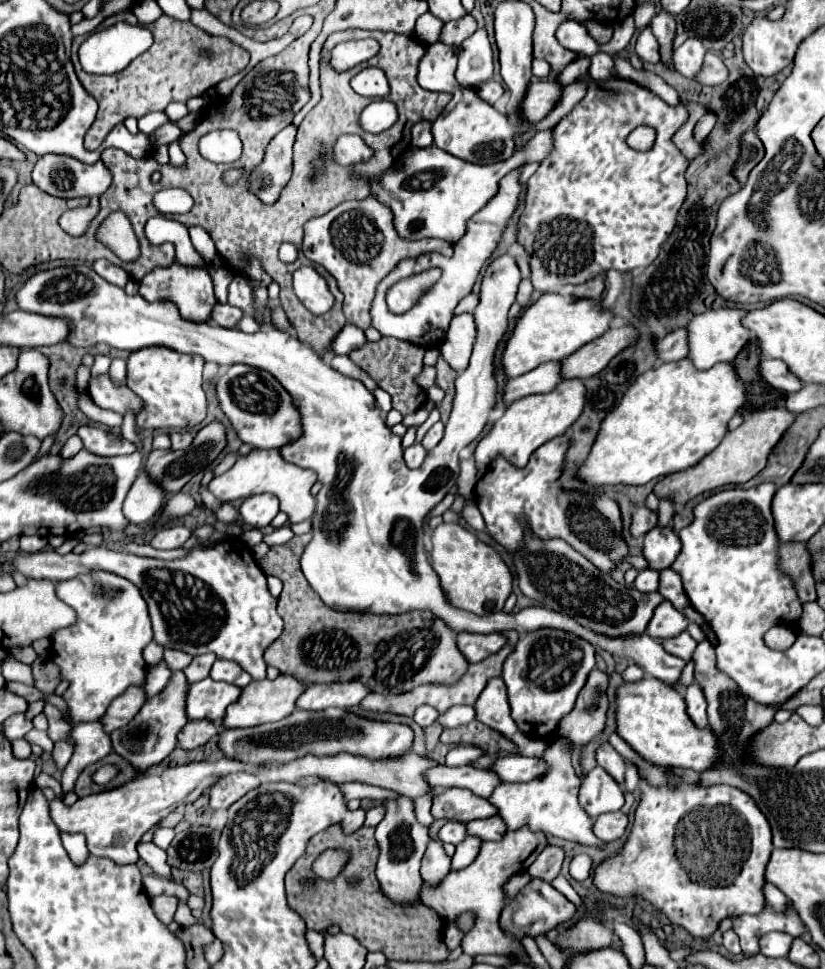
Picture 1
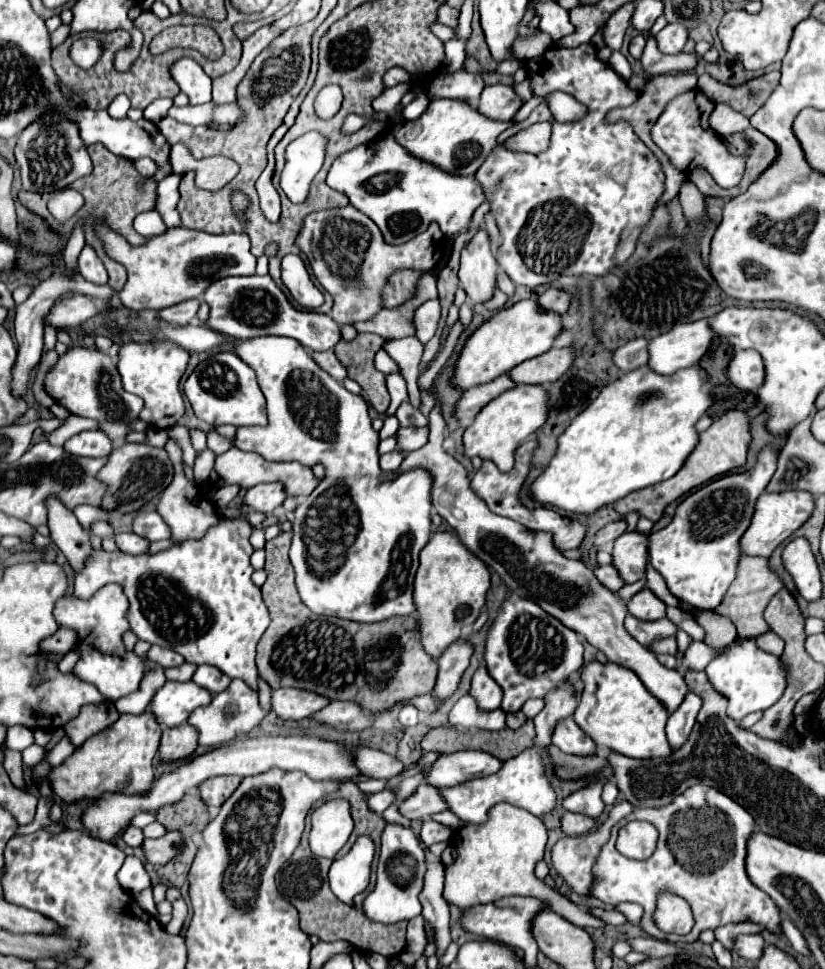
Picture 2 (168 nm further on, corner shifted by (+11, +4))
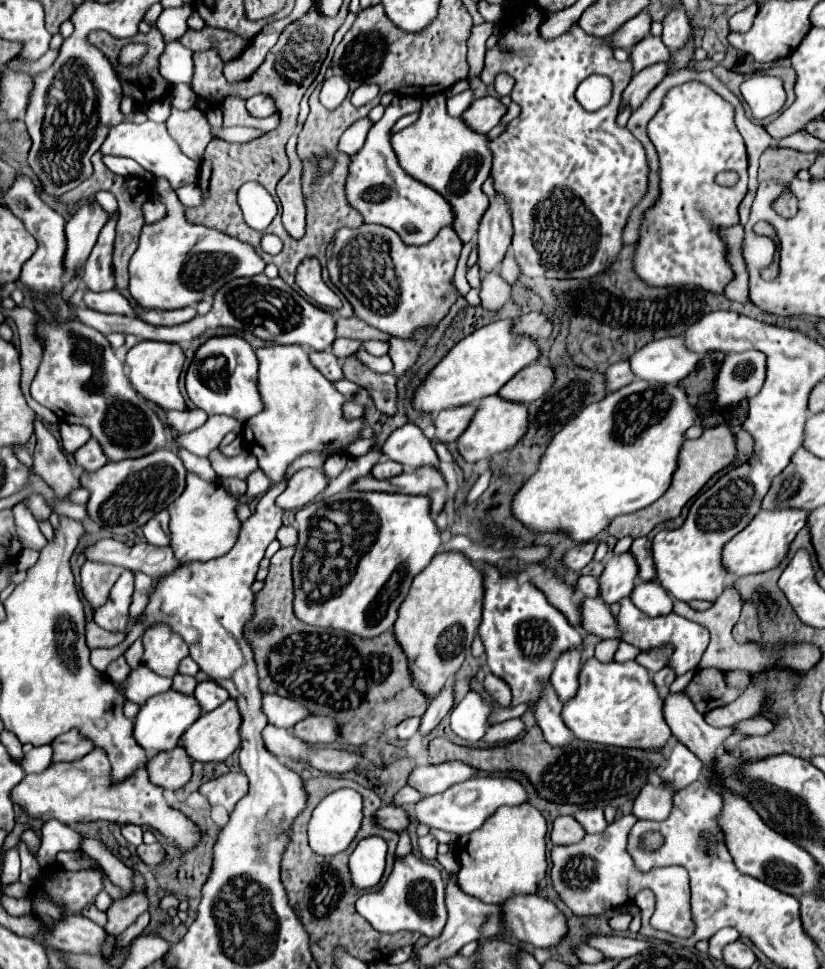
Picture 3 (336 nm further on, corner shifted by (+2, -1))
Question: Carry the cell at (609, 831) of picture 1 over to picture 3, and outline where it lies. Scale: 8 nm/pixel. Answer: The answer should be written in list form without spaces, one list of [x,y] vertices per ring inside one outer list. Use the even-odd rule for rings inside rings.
[[[559,816],[553,822],[553,830],[551,830],[553,844],[577,844],[579,840],[583,840],[583,836],[585,830],[573,816]]]

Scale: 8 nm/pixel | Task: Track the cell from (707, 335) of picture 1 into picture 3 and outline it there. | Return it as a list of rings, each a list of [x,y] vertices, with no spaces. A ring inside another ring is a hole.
[[[683,338],[653,340],[629,358],[637,378],[661,384],[679,384],[697,368],[699,360],[699,354],[691,352]]]

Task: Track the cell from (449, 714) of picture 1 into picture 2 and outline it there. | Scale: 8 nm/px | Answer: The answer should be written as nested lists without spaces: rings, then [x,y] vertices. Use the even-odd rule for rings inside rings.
[[[470,693],[462,695],[454,703],[452,711],[448,713],[448,723],[450,727],[464,727],[464,729],[486,729],[486,731],[506,729],[504,711],[502,709],[480,711],[476,699]]]

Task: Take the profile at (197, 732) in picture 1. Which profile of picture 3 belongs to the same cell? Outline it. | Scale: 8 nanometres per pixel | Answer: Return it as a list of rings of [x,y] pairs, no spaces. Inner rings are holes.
[[[175,746],[167,752],[157,752],[147,762],[149,780],[153,784],[161,784],[167,790],[177,790],[191,780],[193,774],[193,760],[189,758],[187,750]]]

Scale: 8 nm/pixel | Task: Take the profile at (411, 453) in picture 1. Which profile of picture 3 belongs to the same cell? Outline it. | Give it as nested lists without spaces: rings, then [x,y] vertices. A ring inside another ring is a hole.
[[[381,460],[373,470],[371,474],[379,480],[385,480],[385,478],[393,478],[393,476],[399,476],[403,472],[403,466],[395,460]]]

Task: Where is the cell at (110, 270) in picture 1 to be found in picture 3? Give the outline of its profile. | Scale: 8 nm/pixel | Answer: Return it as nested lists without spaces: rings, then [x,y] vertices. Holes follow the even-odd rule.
[[[117,216],[103,226],[103,230],[99,232],[97,244],[83,270],[83,282],[93,292],[105,292],[115,288],[115,276],[113,276],[113,264],[111,264],[115,222],[117,222]]]

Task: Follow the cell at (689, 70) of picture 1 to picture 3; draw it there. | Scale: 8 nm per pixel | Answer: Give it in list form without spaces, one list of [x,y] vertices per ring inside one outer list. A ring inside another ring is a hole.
[[[673,10],[671,14],[665,16],[661,40],[669,50],[683,48],[689,42],[691,34],[693,34],[693,28],[691,28],[689,18],[683,10]]]

